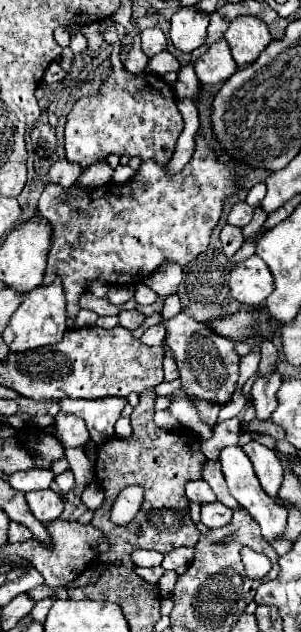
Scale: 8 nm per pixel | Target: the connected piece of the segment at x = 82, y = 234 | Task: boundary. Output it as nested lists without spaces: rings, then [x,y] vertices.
[[[199,131],[195,135],[195,151],[191,161],[183,167],[183,173],[167,175],[167,165],[155,161],[141,161],[135,175],[125,183],[105,183],[103,187],[77,187],[63,189],[61,185],[49,183],[39,199],[39,213],[53,225],[53,247],[47,257],[43,286],[51,284],[61,274],[62,286],[66,296],[66,314],[75,319],[80,307],[79,299],[85,291],[85,283],[101,279],[109,285],[137,285],[145,281],[159,265],[173,261],[185,267],[197,255],[207,251],[211,241],[211,231],[223,213],[223,203],[235,195],[239,189],[239,175],[231,173],[223,165],[213,147],[205,141]]]

